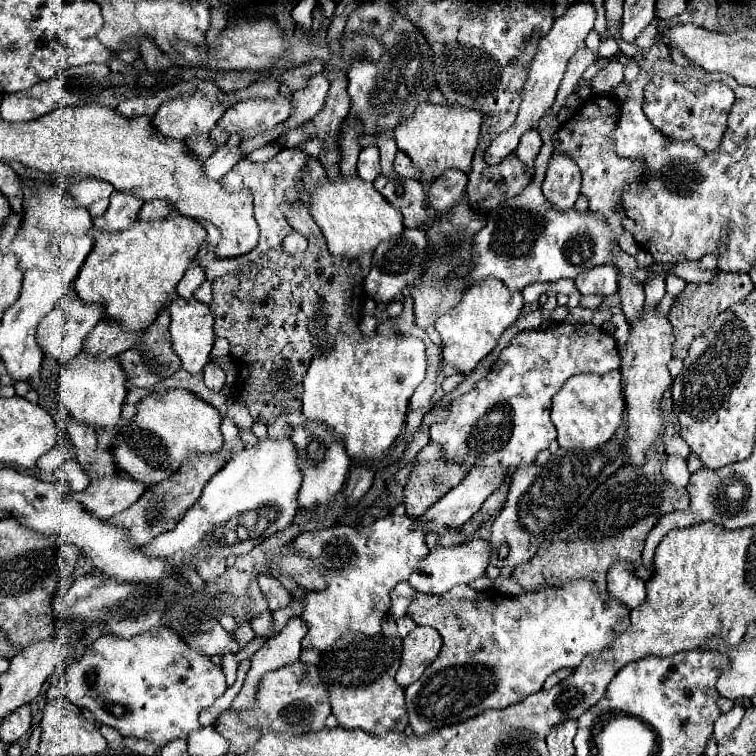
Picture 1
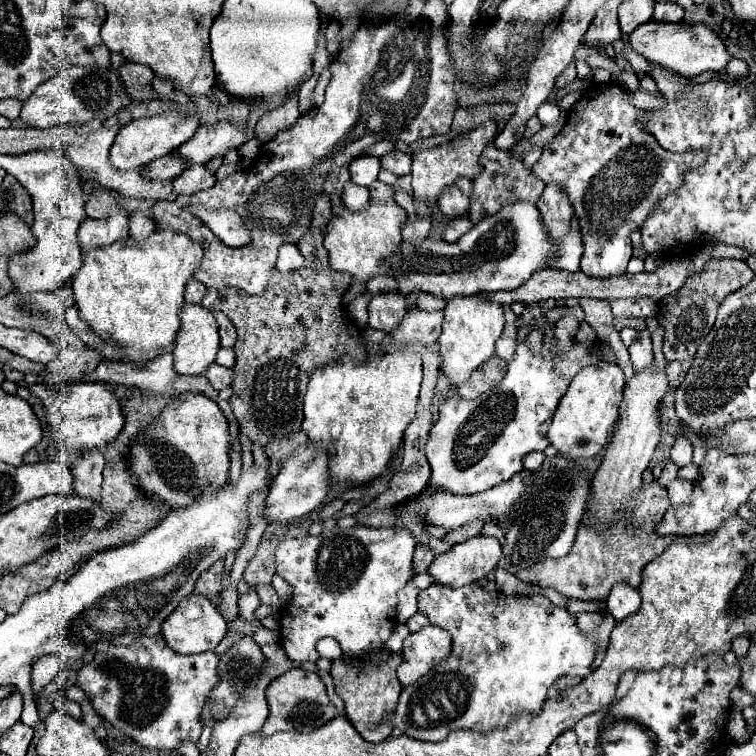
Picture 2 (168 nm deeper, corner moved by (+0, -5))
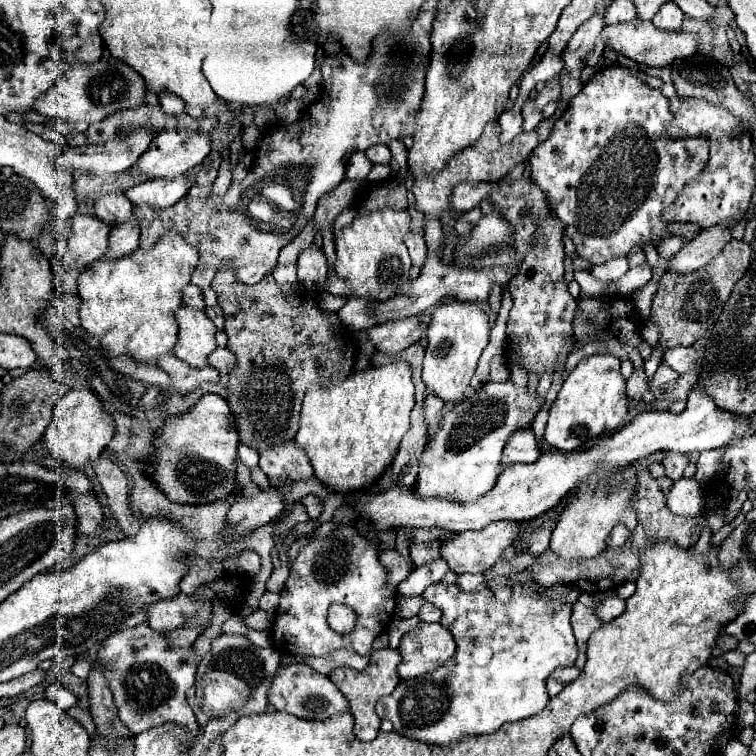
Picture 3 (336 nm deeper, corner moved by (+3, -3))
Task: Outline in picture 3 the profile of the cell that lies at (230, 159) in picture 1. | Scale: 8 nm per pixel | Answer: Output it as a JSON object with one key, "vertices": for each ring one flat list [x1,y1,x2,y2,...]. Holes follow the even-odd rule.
{"vertices":[[176,176,174,180,146,180,138,186,132,186,124,190,126,198,134,206,152,206,158,210,174,206,180,198,186,196,188,188,192,184,186,180,186,176]]}

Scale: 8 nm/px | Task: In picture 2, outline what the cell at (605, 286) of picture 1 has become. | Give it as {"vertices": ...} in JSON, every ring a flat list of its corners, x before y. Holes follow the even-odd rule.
{"vertices":[[591,84,583,92,581,100,571,108,565,128,543,146,543,154,533,166,533,174,537,174,545,184,555,182,567,192,575,214,579,216,583,234,585,252,581,258,581,272,591,278,611,278,625,274,627,262,631,258,629,234,641,228,645,218,655,210,659,198,679,188,687,168,695,168,705,162,703,150,691,150,683,154,663,150,659,142,643,128,649,118,651,112,637,110,629,104,629,94,619,84]]}

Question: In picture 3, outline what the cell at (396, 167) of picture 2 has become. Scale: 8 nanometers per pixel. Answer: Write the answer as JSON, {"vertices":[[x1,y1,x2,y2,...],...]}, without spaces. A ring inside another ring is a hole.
{"vertices":[[384,144,370,146,364,154,368,156,368,160,370,160,372,164,390,164,390,158,392,158,392,154,390,154,388,146,384,146]]}

